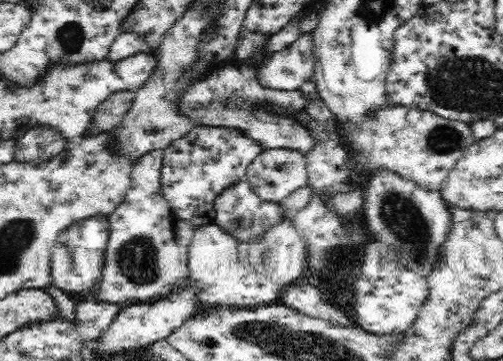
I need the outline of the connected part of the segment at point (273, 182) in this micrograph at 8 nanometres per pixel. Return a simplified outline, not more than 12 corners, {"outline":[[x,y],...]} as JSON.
{"outline":[[266,149],[246,183],[280,203],[306,185],[303,154]]}

